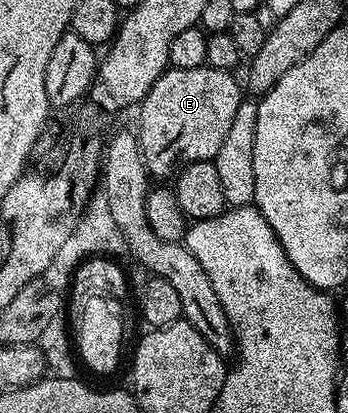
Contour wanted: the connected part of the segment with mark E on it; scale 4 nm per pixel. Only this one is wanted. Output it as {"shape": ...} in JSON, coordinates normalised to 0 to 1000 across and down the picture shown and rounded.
{"shape":[[[592,157],[566,165],[491,162],[422,218],[422,230],[394,259],[394,324],[425,426],[445,431],[448,424],[457,431],[448,436],[468,438],[477,436],[468,433],[477,424],[500,426],[534,397],[615,387],[624,361],[635,361],[647,329],[658,322],[658,303],[670,303],[670,283],[681,283],[690,249],[704,240],[704,230],[687,223],[687,201],[675,186],[667,174],[612,167]]]}

